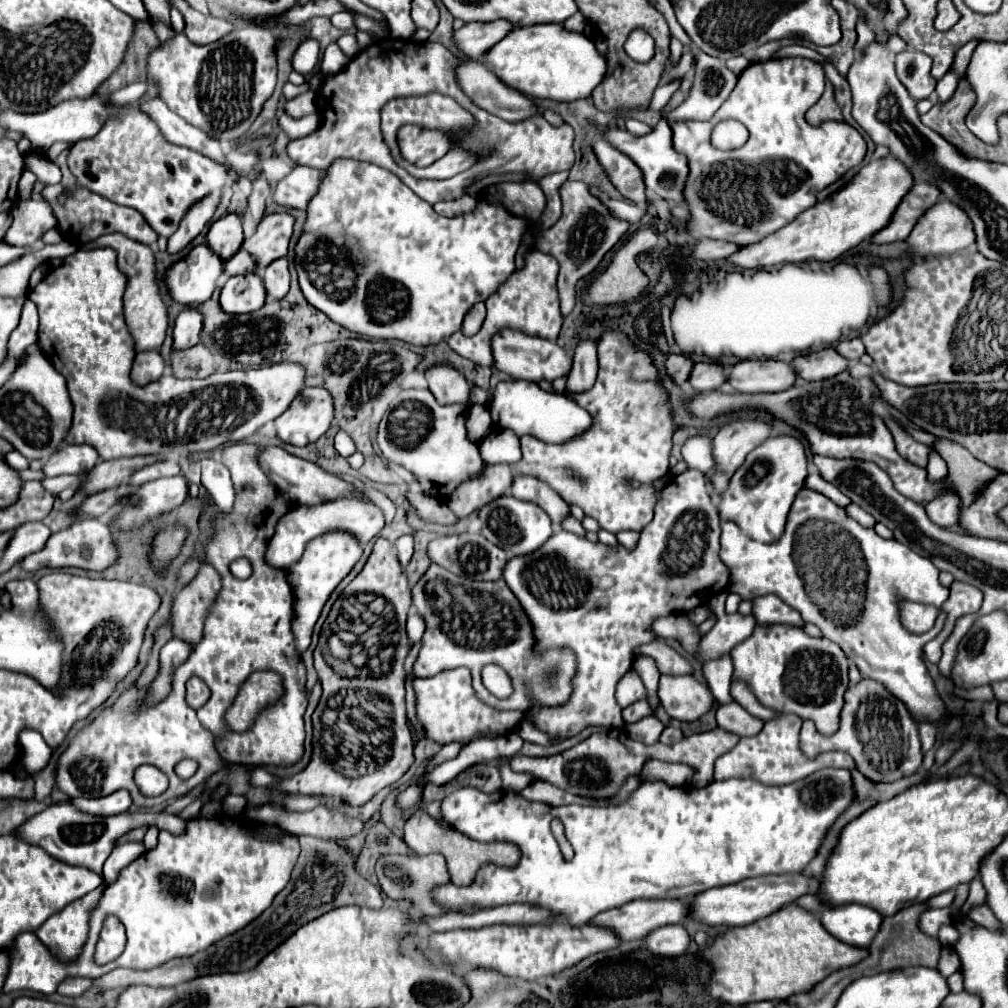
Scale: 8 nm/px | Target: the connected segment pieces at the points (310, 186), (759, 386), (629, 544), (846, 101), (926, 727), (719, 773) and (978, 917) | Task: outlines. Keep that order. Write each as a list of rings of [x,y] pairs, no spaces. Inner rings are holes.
[[[296,166],[286,178],[282,178],[278,182],[276,192],[272,196],[272,202],[278,206],[304,210],[308,200],[316,194],[322,176],[324,176],[322,170]]]
[[[746,360],[732,366],[728,386],[736,392],[758,394],[758,392],[782,392],[790,388],[796,374],[790,364],[776,360]]]
[[[618,532],[616,538],[618,538],[618,542],[620,542],[626,550],[634,550],[636,544],[638,544],[640,532]]]
[[[820,62],[820,64],[822,64],[822,68],[824,68],[826,78],[828,78],[828,80],[832,82],[832,86],[834,86],[834,98],[836,98],[838,106],[842,108],[844,122],[848,122],[850,126],[854,126],[854,128],[858,130],[860,126],[858,126],[856,120],[852,118],[852,94],[850,94],[850,86],[846,84],[846,78],[842,78],[842,76],[836,72],[836,68],[832,68],[830,62]]]
[[[920,724],[919,736],[923,752],[925,752],[926,749],[931,749],[934,746],[937,734],[938,728],[935,724]]]
[[[780,714],[772,720],[768,720],[762,728],[760,734],[752,738],[740,738],[738,746],[732,748],[730,752],[722,754],[718,762],[714,765],[714,780],[726,780],[726,778],[748,778],[756,776],[762,784],[790,784],[796,780],[802,780],[810,776],[816,770],[822,768],[854,768],[854,760],[846,752],[830,750],[822,752],[816,758],[808,758],[802,748],[800,748],[800,728],[802,728],[802,718],[794,714]]]
[[[978,904],[978,906],[970,908],[968,916],[970,916],[976,924],[982,924],[982,926],[986,926],[986,928],[1002,928],[1002,924],[994,918],[992,910],[990,910],[986,904]]]

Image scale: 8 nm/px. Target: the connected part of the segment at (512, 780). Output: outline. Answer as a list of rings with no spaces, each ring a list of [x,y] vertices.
[[[500,760],[498,768],[500,768],[502,782],[504,782],[504,788],[506,788],[506,790],[520,792],[522,788],[526,788],[526,786],[534,780],[534,776],[532,776],[532,774],[528,774],[528,772],[514,772],[514,770],[510,768],[508,760]]]

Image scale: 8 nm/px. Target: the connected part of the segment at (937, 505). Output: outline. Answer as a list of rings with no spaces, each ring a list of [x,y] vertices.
[[[946,494],[926,504],[926,514],[934,524],[948,528],[958,522],[958,508],[960,508],[960,498],[956,494]]]

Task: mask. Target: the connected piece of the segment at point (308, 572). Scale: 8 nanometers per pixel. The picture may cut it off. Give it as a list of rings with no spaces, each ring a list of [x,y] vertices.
[[[332,532],[322,538],[314,538],[302,556],[302,560],[286,570],[292,592],[294,592],[294,617],[292,620],[292,632],[298,654],[302,656],[312,640],[312,634],[316,620],[328,600],[328,596],[334,592],[334,588],[340,584],[344,576],[354,568],[358,558],[362,556],[362,546],[348,534]]]

